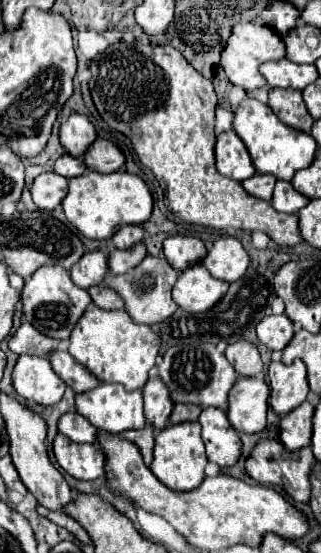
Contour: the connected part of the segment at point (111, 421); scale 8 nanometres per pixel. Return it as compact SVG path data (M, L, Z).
M103 383L75 397L77 411L101 431L121 433L145 425L141 389L125 391L123 385Z

